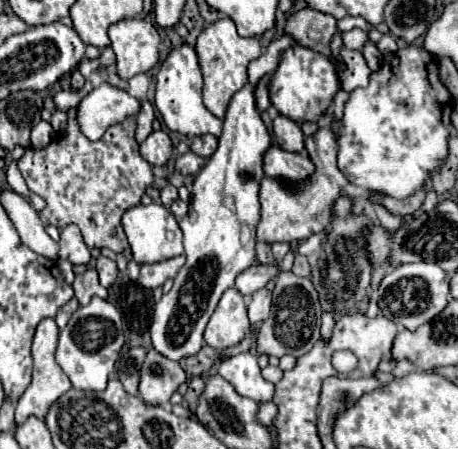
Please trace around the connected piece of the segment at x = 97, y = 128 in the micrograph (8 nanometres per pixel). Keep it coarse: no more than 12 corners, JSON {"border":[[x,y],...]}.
{"border":[[103,82],[77,104],[89,140],[135,116],[139,100]]}

